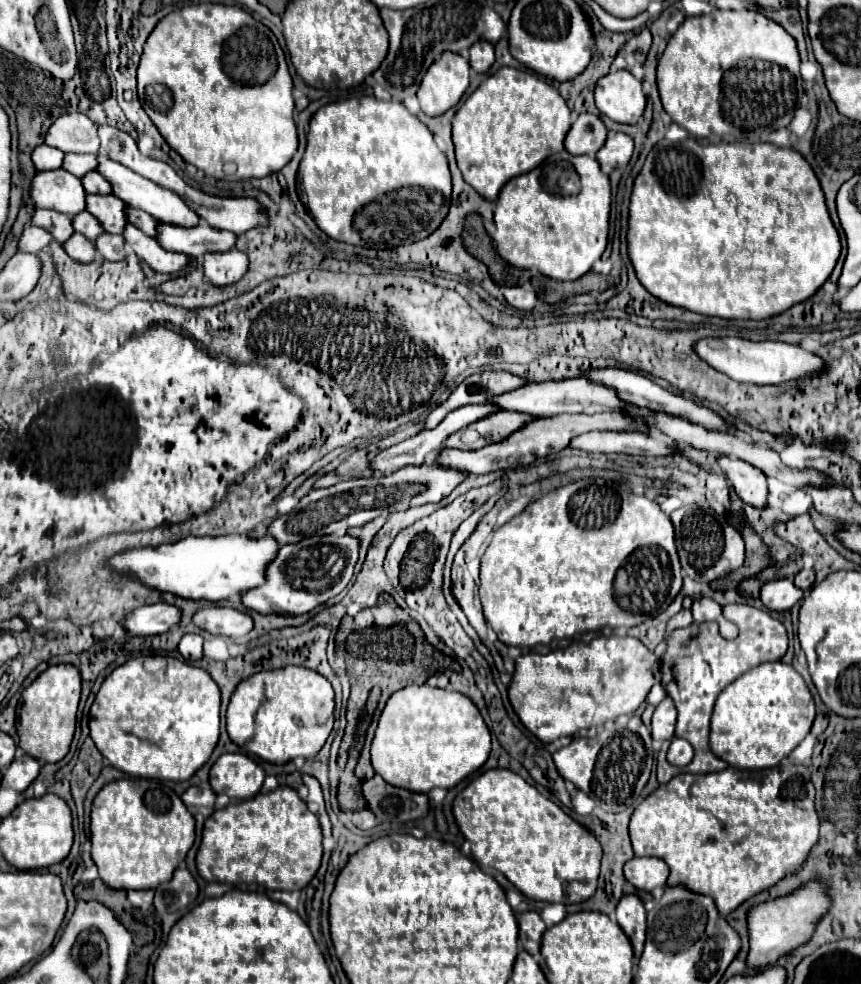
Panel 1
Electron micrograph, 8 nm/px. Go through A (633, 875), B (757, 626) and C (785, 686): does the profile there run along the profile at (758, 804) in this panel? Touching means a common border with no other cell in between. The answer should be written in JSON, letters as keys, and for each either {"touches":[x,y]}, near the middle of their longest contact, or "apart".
{"A":{"touches":[661,859]},"B":{"touches":[693,773]},"C":{"touches":[751,769]}}

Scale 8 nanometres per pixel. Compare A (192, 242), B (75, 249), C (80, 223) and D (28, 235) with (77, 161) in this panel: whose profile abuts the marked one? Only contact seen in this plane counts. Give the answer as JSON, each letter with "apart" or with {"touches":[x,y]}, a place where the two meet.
{"A":"apart","B":"apart","C":"apart","D":"apart"}

